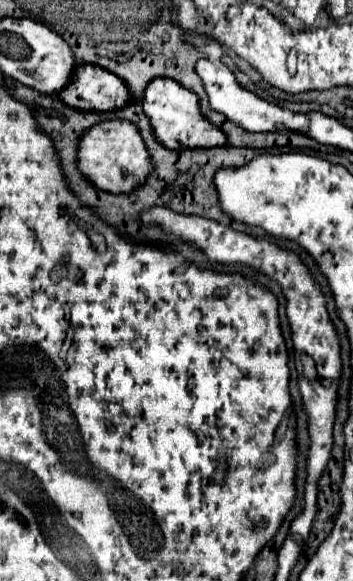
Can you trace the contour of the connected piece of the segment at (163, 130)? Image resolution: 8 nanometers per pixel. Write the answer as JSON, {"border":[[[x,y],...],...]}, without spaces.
{"border":[[[155,78],[151,80],[151,84],[147,84],[147,88],[143,90],[143,112],[151,122],[151,128],[155,132],[157,142],[161,142],[165,148],[169,150],[183,150],[183,148],[199,148],[199,146],[223,146],[225,134],[215,128],[213,124],[209,124],[201,112],[199,112],[199,104],[197,104],[197,96],[189,90],[185,90],[183,86],[179,86],[175,80],[171,78]]]}

